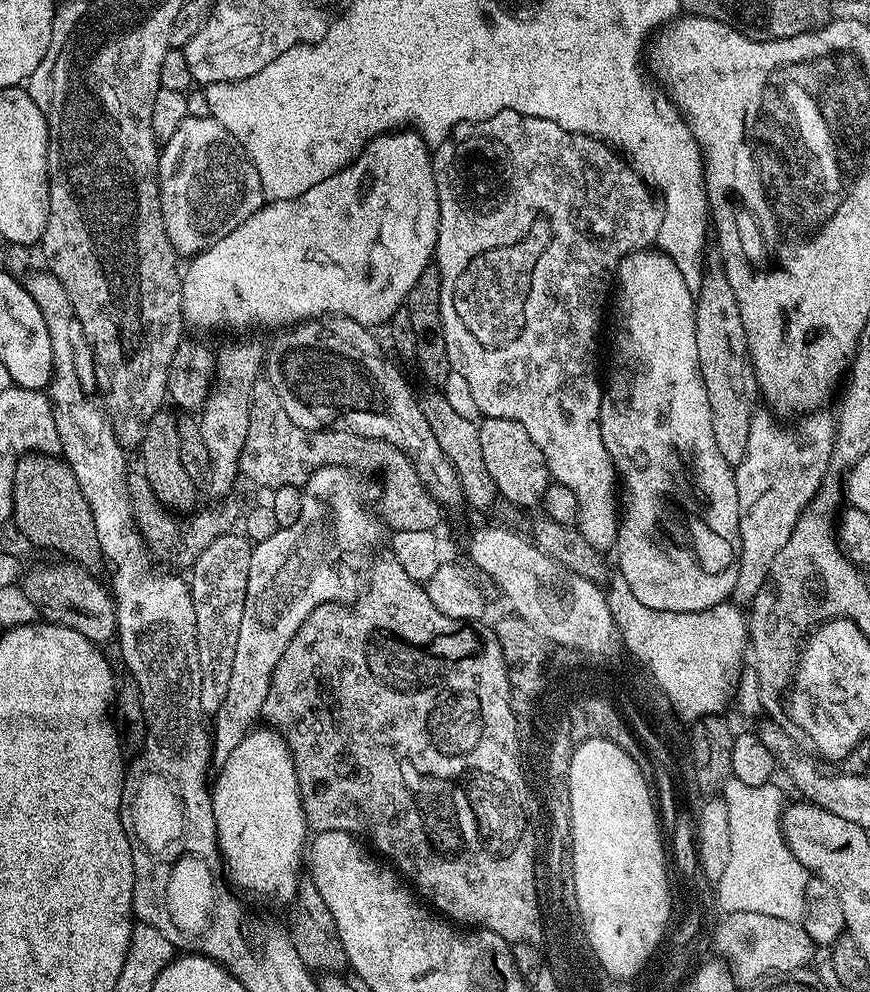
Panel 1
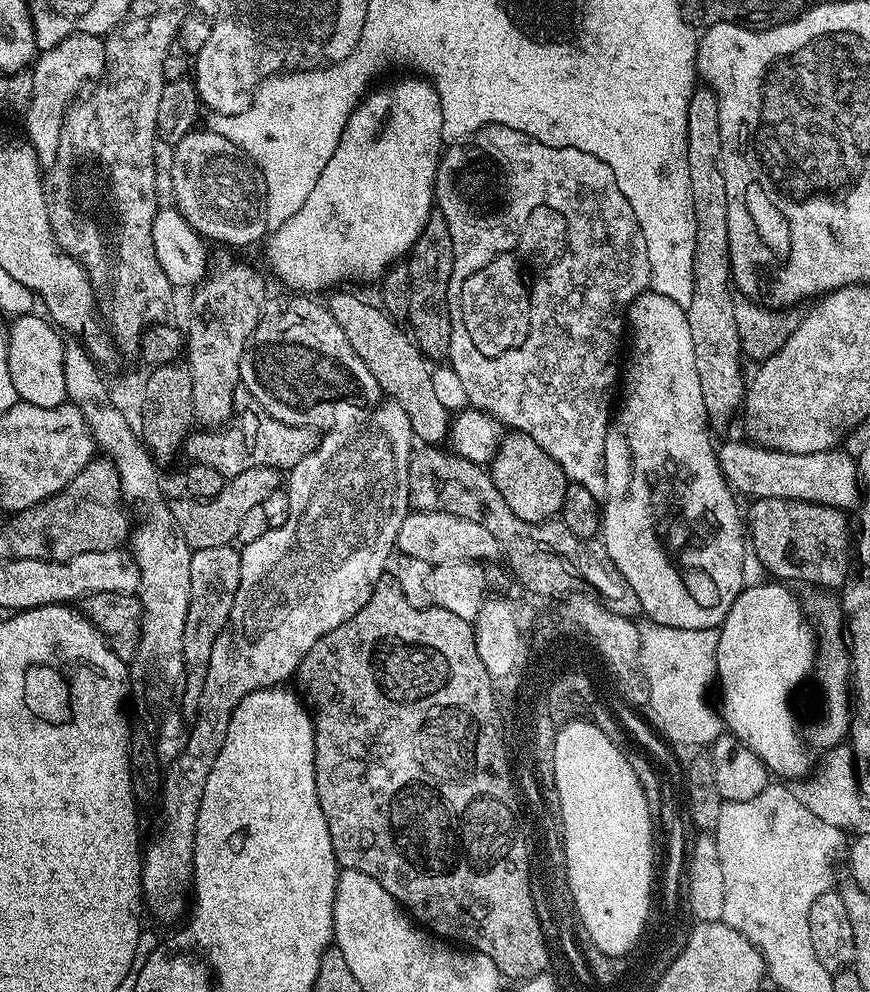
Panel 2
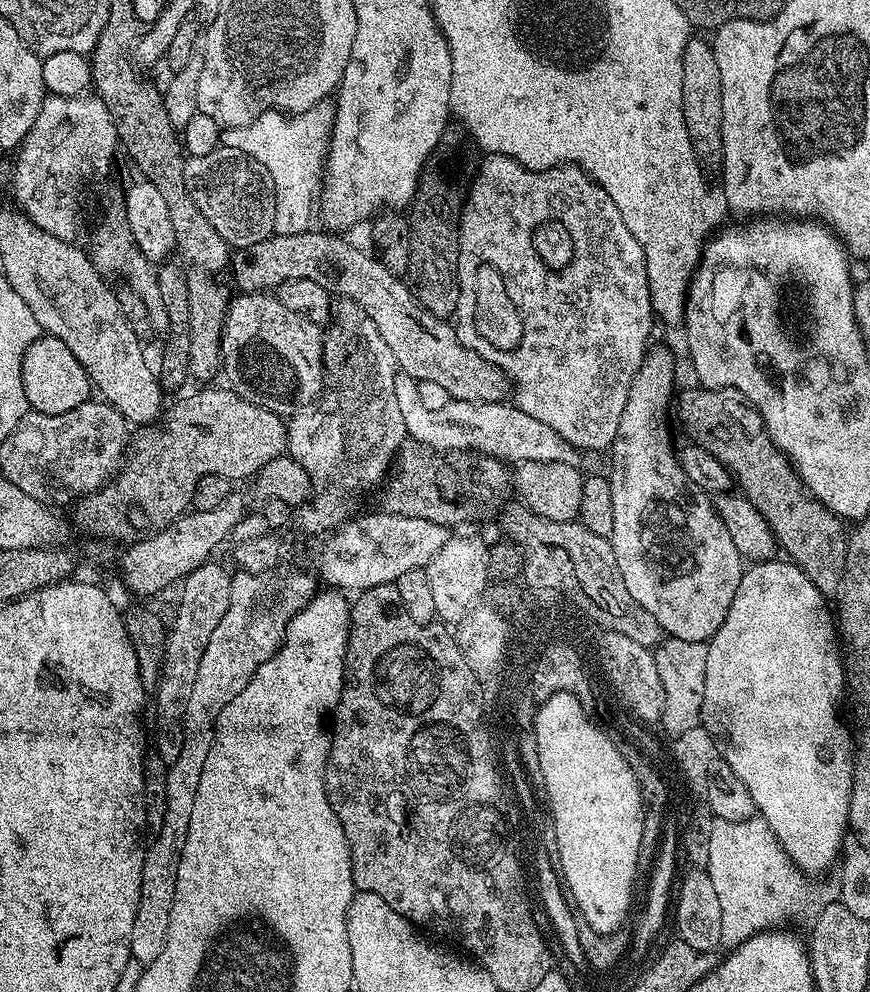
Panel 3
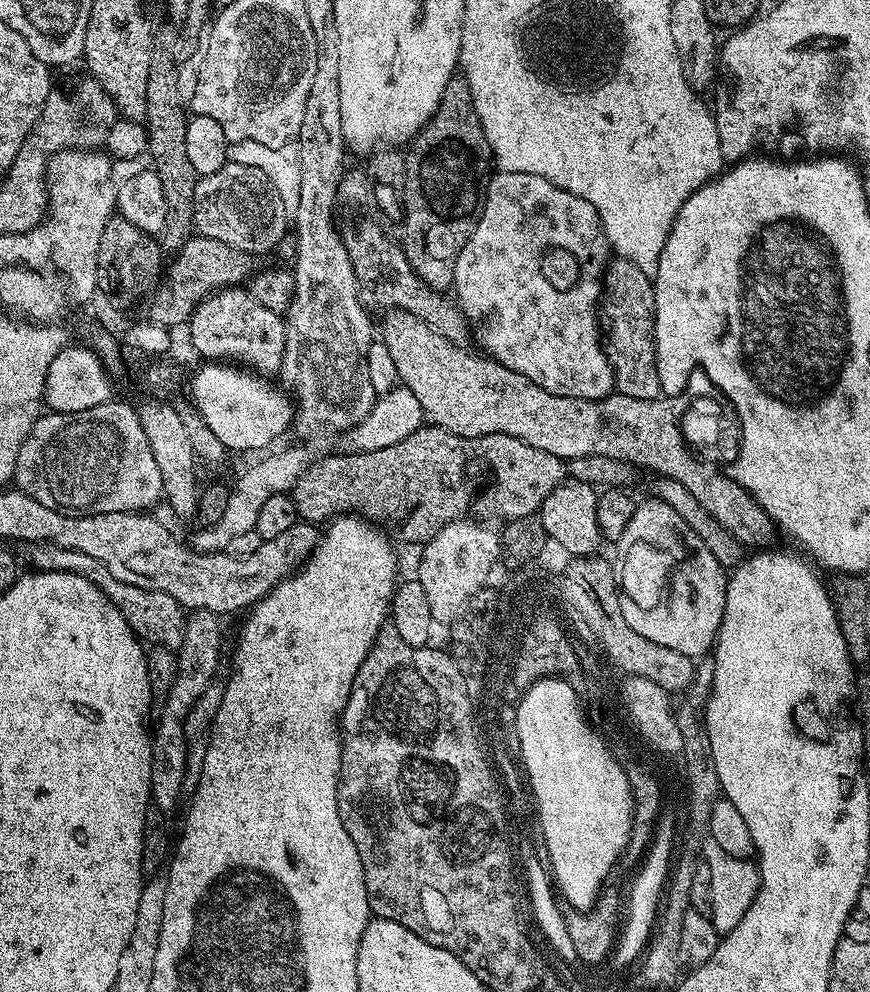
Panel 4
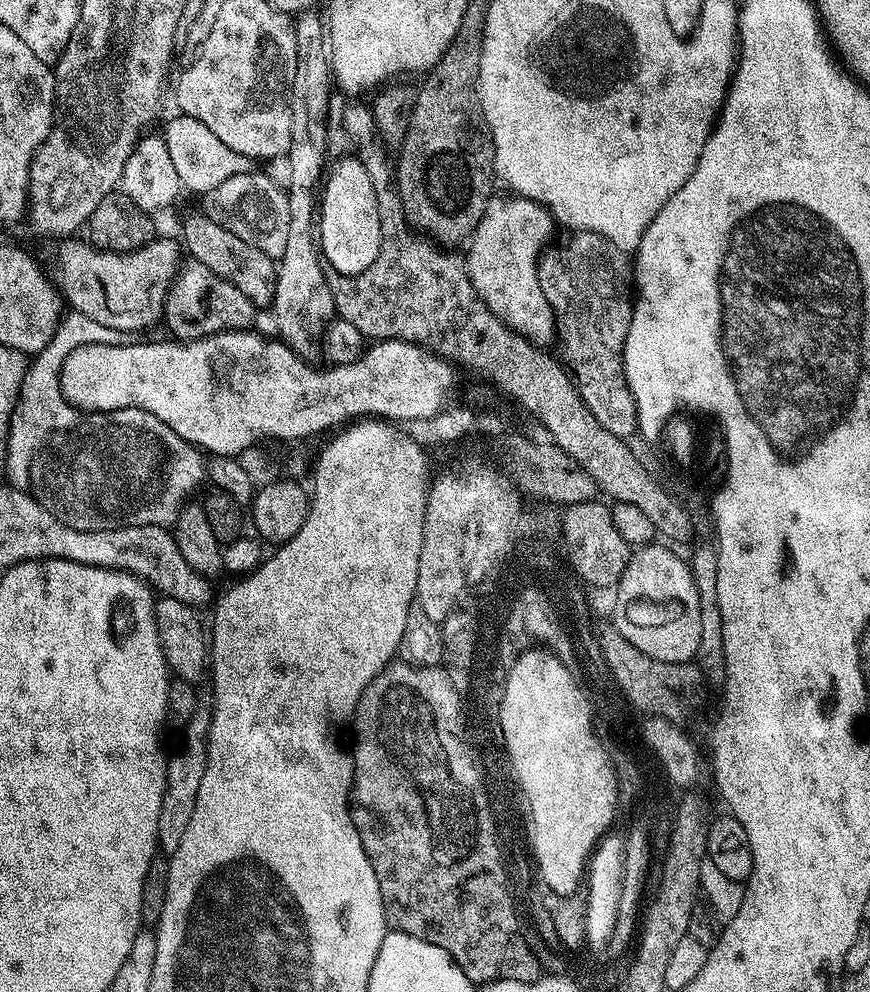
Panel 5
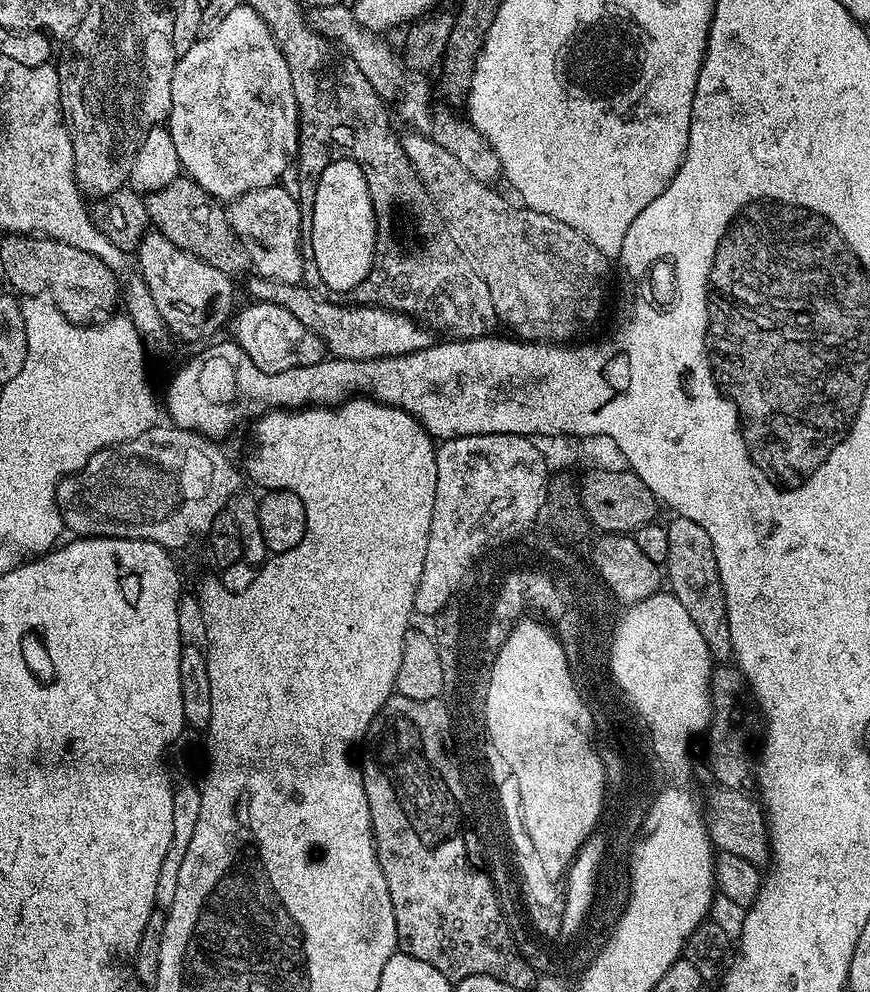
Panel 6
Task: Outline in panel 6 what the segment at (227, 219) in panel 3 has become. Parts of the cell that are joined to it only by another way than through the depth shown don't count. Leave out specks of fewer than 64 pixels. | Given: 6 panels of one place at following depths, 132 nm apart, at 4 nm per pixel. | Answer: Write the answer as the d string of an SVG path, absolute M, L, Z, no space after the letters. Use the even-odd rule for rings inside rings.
M281 186L259 188L239 196L227 205L228 226L246 250L255 275L281 280L287 284L303 281L305 253L300 253L300 201Z

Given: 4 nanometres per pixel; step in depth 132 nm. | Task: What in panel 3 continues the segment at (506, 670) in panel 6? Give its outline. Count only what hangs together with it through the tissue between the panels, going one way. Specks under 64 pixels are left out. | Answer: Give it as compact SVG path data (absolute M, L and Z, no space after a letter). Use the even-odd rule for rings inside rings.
M554 693L542 706L540 761L542 762L544 773L548 775L548 790L553 805L556 808L554 824L556 825L558 863L560 863L558 868L563 875L567 895L570 897L579 919L590 922L593 928L599 932L612 934L617 931L624 913L632 908L631 898L634 895L634 886L631 884L630 878L628 878L628 864L636 864L636 784L628 784L628 772L626 772L626 768L620 768L619 758L614 758L612 752L613 744L607 744L607 741L603 737L604 729L593 724L586 718L577 699L572 700L573 697L568 695L561 696L559 693Z

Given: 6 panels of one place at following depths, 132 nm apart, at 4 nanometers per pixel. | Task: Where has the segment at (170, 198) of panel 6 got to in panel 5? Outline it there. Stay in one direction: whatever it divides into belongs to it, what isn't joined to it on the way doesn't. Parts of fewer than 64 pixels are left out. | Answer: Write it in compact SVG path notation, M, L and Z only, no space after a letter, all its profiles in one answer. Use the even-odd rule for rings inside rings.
M203 214L185 218L182 244L187 255L189 252L195 263L206 266L211 272L218 274L218 278L230 282L230 286L238 286L238 290L242 290L242 294L246 294L246 298L250 298L257 309L267 309L271 305L276 289L278 264L266 254L262 254L262 250L258 250L254 246L242 242L242 238L222 230L222 226L210 222L210 218Z

